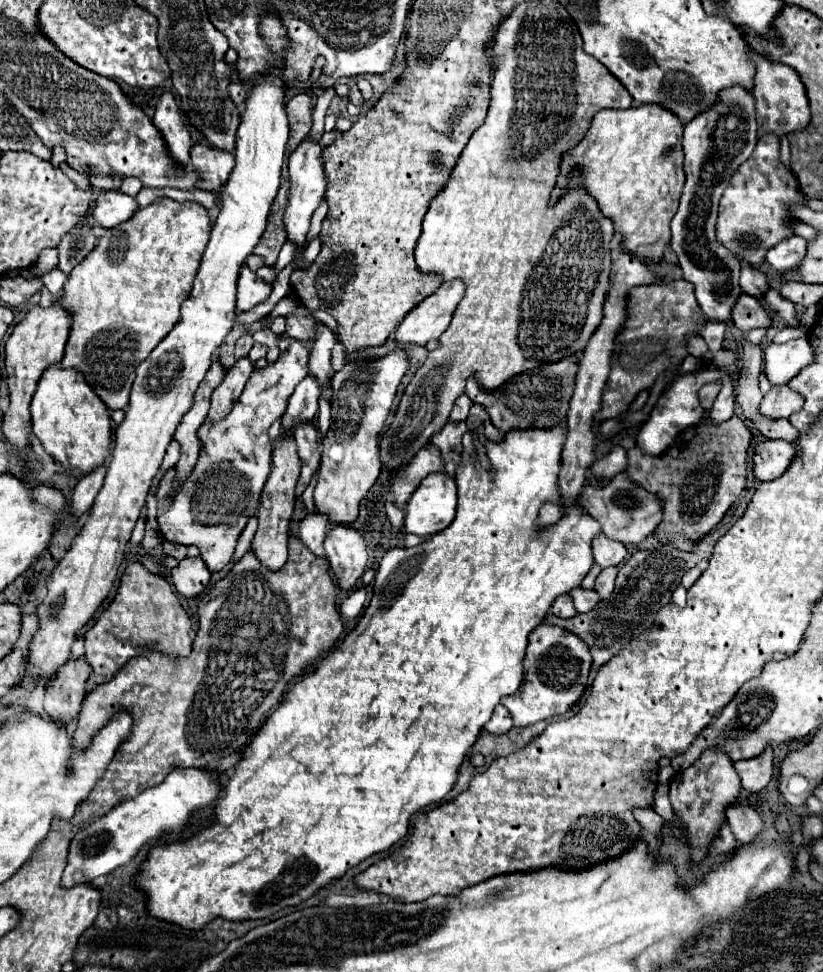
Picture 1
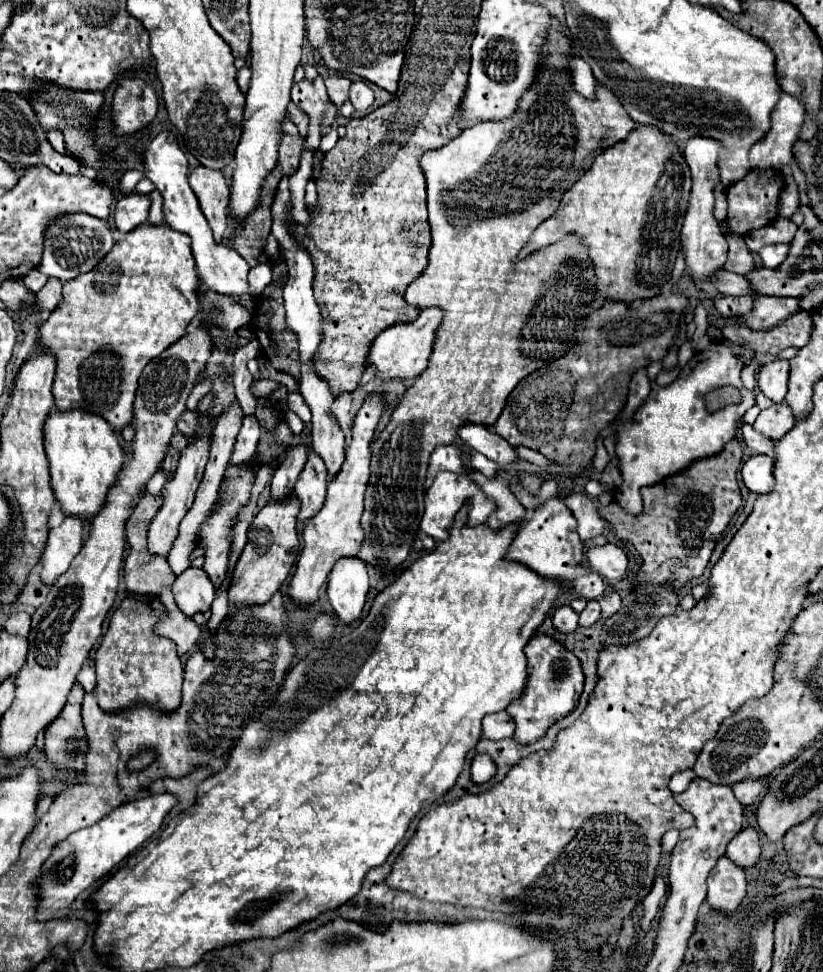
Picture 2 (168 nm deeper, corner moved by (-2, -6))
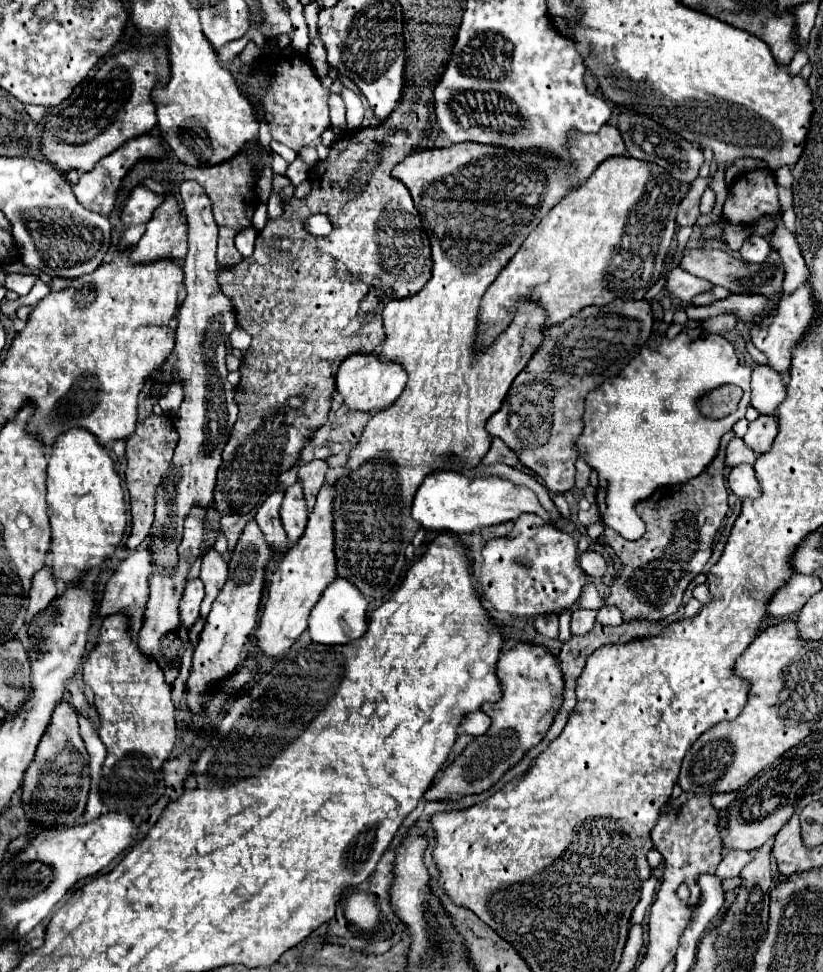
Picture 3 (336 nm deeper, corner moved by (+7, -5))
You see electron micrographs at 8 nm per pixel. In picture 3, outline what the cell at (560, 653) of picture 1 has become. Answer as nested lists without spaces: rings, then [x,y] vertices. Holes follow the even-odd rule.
[[[518,643],[500,655],[496,675],[502,685],[502,699],[482,705],[482,711],[486,711],[492,719],[490,729],[486,735],[470,741],[466,749],[444,769],[442,777],[438,777],[424,793],[426,801],[458,801],[462,797],[488,791],[508,769],[520,763],[526,751],[546,737],[562,701],[562,673],[558,673],[558,661],[554,661],[554,657],[538,645]]]

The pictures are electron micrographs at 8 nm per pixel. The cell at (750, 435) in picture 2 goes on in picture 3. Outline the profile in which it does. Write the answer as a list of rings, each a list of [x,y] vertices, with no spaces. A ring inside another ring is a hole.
[[[734,437],[728,443],[728,449],[726,449],[726,467],[736,467],[736,465],[742,465],[742,463],[754,465],[754,461],[756,461],[756,453],[750,451],[742,439]]]

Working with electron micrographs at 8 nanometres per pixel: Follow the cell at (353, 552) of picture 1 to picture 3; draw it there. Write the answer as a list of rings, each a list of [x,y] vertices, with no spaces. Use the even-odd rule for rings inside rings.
[[[336,577],[330,587],[324,589],[320,601],[314,605],[308,617],[308,633],[314,643],[320,645],[348,645],[368,631],[368,601],[350,585],[350,581],[342,581]]]

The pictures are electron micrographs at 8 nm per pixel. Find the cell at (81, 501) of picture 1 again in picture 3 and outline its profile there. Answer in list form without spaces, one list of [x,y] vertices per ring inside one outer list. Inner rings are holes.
[[[44,567],[44,573],[38,573],[38,577],[34,579],[34,585],[30,589],[30,605],[28,605],[28,615],[30,619],[36,617],[38,613],[42,613],[50,601],[54,601],[60,593],[56,591],[56,581],[54,577],[50,577],[50,567]]]

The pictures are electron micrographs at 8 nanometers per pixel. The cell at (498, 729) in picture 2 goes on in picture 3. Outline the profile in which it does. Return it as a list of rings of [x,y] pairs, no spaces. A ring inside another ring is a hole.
[[[474,711],[474,713],[470,713],[470,715],[466,715],[464,717],[464,723],[462,723],[462,727],[464,727],[464,731],[466,733],[470,733],[470,735],[474,735],[474,737],[478,737],[478,735],[482,735],[482,733],[486,733],[488,731],[488,727],[490,727],[490,717],[484,713],[484,711]]]

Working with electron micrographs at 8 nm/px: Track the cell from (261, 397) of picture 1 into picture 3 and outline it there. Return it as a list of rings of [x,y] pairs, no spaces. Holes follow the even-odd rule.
[[[204,555],[200,579],[206,587],[206,597],[204,597],[202,609],[200,609],[200,619],[206,623],[210,607],[228,579],[228,563],[224,561],[224,557],[222,555]]]

